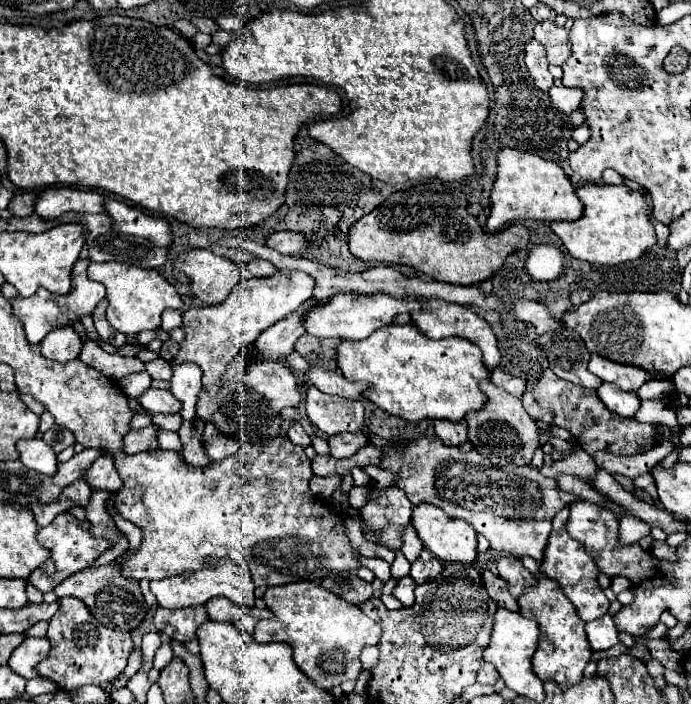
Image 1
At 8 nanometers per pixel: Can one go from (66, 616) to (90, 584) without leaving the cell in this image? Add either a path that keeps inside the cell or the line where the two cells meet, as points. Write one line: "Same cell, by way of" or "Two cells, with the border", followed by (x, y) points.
Two cells, with the border (58, 598), (76, 597), (87, 605), (93, 617), (103, 625), (111, 629), (130, 632)

